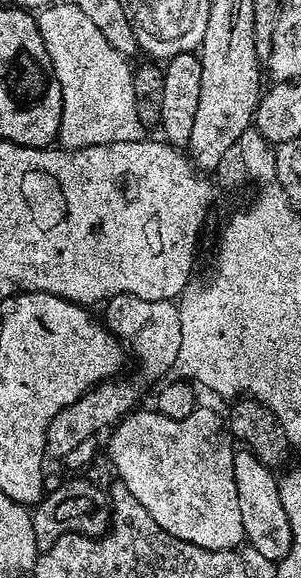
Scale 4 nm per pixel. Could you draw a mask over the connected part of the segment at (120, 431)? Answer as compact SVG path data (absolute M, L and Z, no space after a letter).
M198 406L186 418L166 418L161 412L133 410L111 429L108 456L116 467L119 483L134 494L134 498L174 538L202 546L206 550L226 552L245 543L242 516L238 511L238 486L234 482L234 440L226 431L222 416L204 406Z

